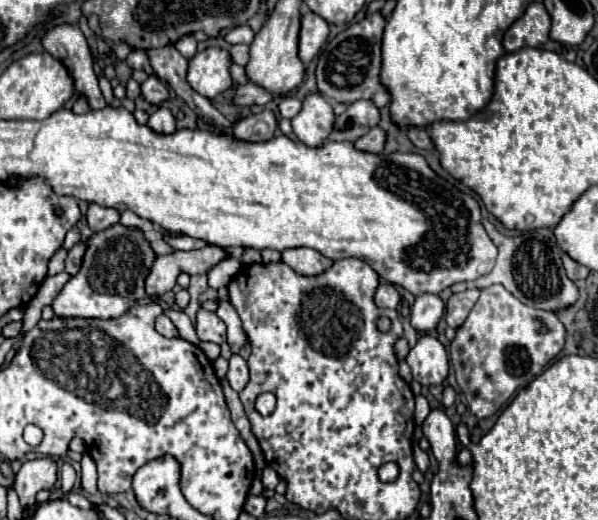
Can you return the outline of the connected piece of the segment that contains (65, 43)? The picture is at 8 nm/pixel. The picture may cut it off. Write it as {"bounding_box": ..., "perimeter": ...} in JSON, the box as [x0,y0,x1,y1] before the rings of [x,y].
{"bounding_box":[41,23,107,109],"perimeter":[[[69,23],[55,25],[43,35],[41,45],[53,57],[65,63],[65,67],[74,79],[76,94],[87,95],[93,109],[102,109],[107,105],[94,71],[95,58],[91,55],[89,45],[77,25]]]}

